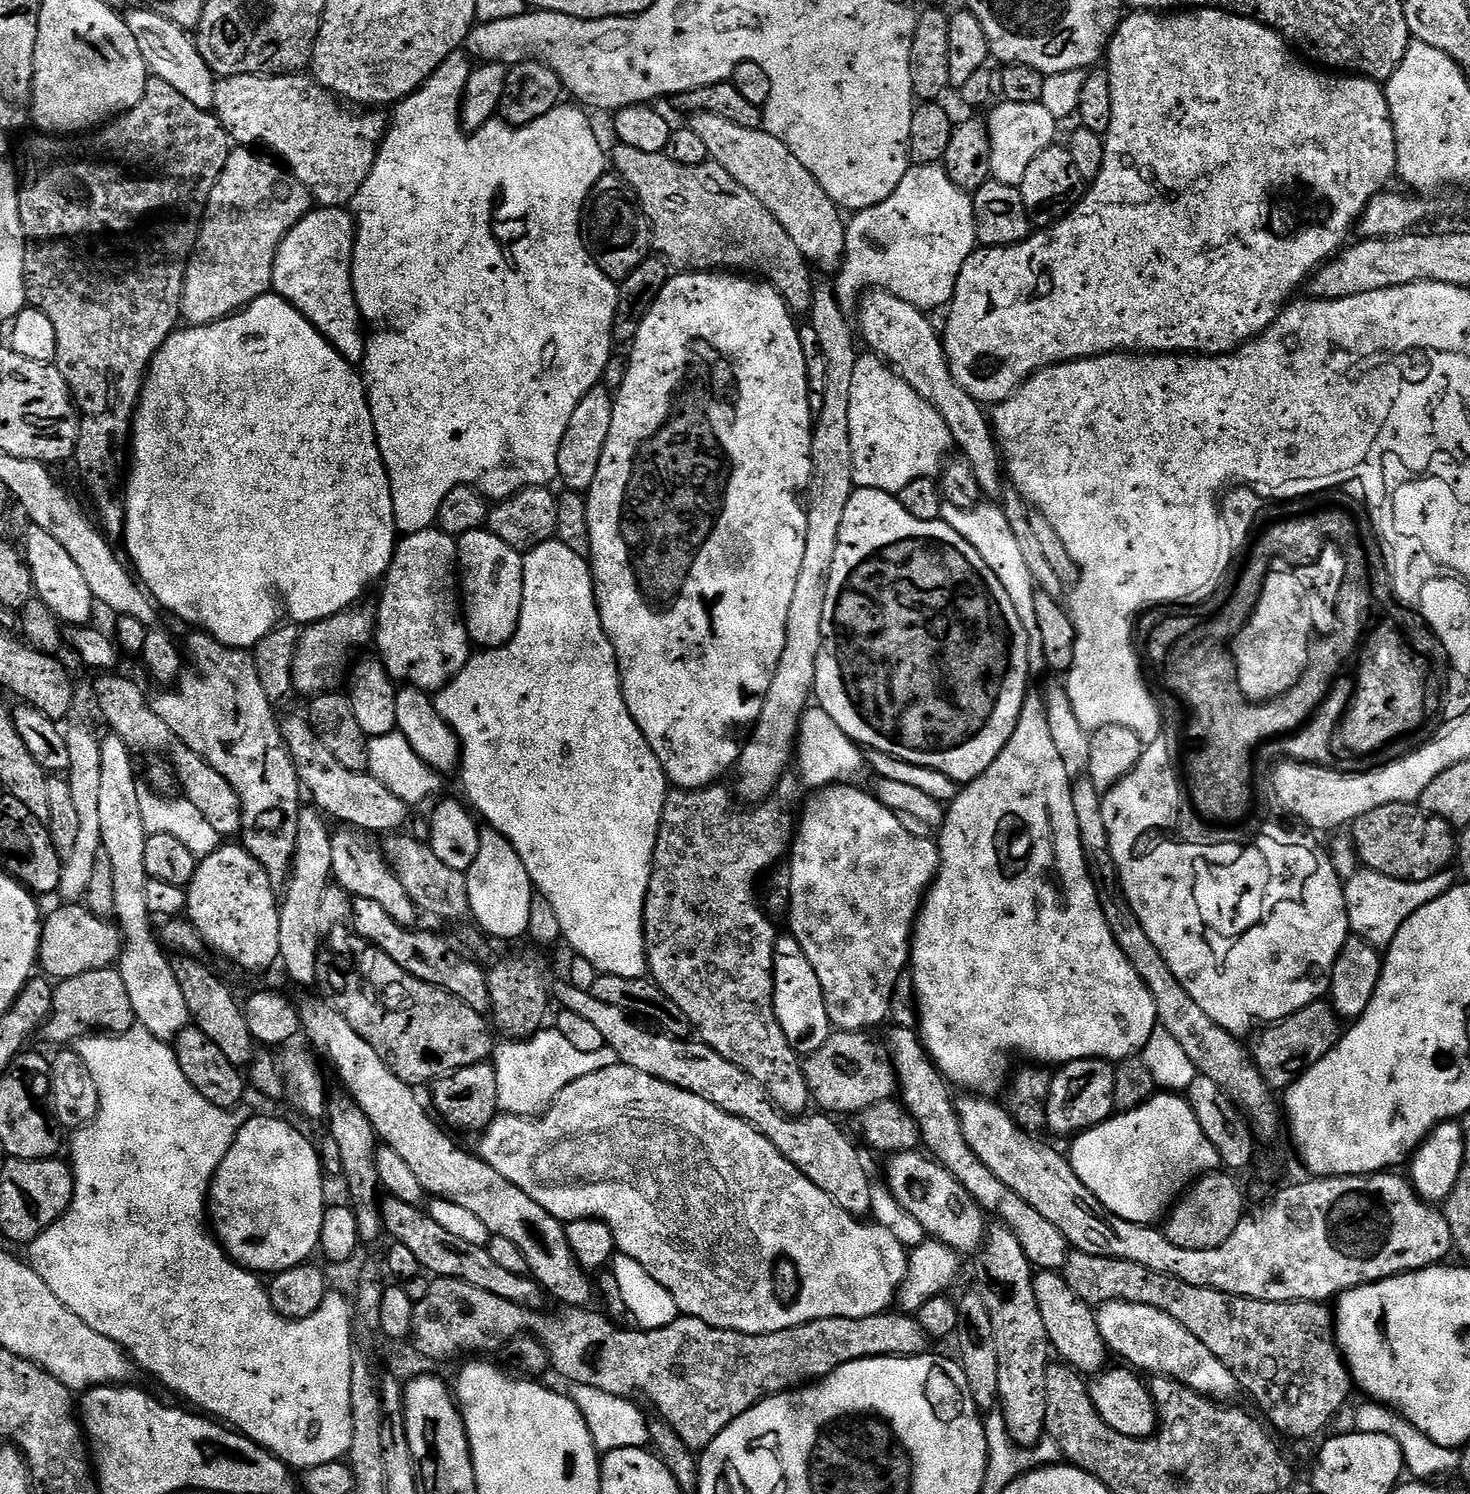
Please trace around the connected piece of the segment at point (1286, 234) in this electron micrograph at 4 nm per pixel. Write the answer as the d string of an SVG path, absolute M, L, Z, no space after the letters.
M1198 8L1191 14L1161 14L1159 12L1133 11L1125 15L1116 32L1112 35L1112 42L1106 49L1106 67L1110 74L1111 94L1114 98L1114 114L1105 139L1105 166L1098 178L1091 185L1092 188L1080 200L1080 205L1073 207L1063 219L1056 220L1039 230L1020 244L1007 244L1001 248L977 247L972 253L962 274L956 283L956 293L947 309L948 321L942 324L942 339L944 352L948 355L948 365L962 390L966 390L981 406L995 406L1019 391L1021 384L1032 377L1035 372L1043 368L1053 368L1056 364L1068 364L1072 360L1084 360L1088 356L1108 356L1112 352L1127 352L1129 354L1199 354L1201 356L1224 356L1227 352L1234 352L1243 348L1249 341L1255 340L1267 333L1275 325L1277 319L1290 301L1297 295L1300 283L1307 281L1321 266L1333 259L1349 243L1348 235L1354 232L1358 221L1367 210L1368 204L1380 192L1389 187L1388 184L1398 172L1398 146L1396 145L1396 124L1392 121L1392 107L1388 101L1385 85L1378 80L1371 80L1369 76L1355 74L1333 74L1328 70L1321 70L1311 63L1303 64L1295 56L1293 45L1285 40L1275 28L1261 24L1259 20L1250 16L1240 16L1237 12L1230 12L1223 8Z

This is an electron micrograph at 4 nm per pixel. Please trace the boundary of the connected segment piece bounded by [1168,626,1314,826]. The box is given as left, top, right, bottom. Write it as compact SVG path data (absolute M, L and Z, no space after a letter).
M1200 626L1188 635L1180 637L1176 646L1180 648L1173 650L1172 661L1168 664L1168 684L1184 699L1185 706L1192 711L1193 716L1193 720L1188 724L1192 753L1189 754L1188 760L1186 756L1186 788L1190 799L1209 821L1220 826L1236 826L1232 824L1246 819L1252 812L1252 799L1256 796L1256 768L1252 765L1256 760L1256 747L1267 740L1275 741L1298 732L1312 719L1312 688L1308 688L1308 684L1298 682L1285 696L1280 696L1277 700L1257 702L1248 699L1240 688L1239 670L1235 664L1224 664L1226 644L1220 641L1219 630L1207 628Z

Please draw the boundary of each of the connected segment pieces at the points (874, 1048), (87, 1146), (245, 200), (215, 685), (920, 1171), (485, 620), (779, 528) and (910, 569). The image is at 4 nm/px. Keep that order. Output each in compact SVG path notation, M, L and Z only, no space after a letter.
M833 1031L826 1045L811 1053L803 1063L808 1088L814 1093L814 1102L828 1114L859 1114L878 1102L893 1099L899 1089L899 1080L891 1061L891 1053L878 1044L869 1033Z
M133 1030L123 1034L89 1034L83 1040L77 1040L74 1045L75 1052L81 1056L86 1062L86 1066L90 1070L90 1074L94 1074L96 1085L100 1091L100 1115L96 1117L95 1121L77 1131L76 1136L71 1137L70 1148L72 1144L72 1160L70 1159L70 1167L72 1176L76 1179L75 1193L72 1195L72 1204L69 1206L64 1217L60 1220L54 1221L52 1225L41 1234L37 1240L32 1241L27 1245L26 1255L27 1263L31 1264L33 1270L42 1278L42 1282L46 1282L46 1286L50 1286L50 1290L54 1290L54 1294L58 1298L58 1302L62 1302L71 1312L78 1314L84 1322L90 1325L94 1330L98 1330L98 1334L102 1334L106 1338L110 1338L115 1344L120 1345L137 1365L140 1364L152 1376L157 1376L166 1387L172 1392L177 1392L180 1396L185 1396L189 1400L189 1405L195 1406L197 1409L203 1410L207 1415L213 1418L219 1418L221 1421L227 1422L229 1425L235 1426L244 1435L253 1438L265 1438L269 1436L270 1439L276 1440L293 1440L296 1443L296 1452L305 1460L305 1465L311 1466L314 1464L329 1464L335 1460L344 1460L352 1451L352 1439L354 1438L354 1422L352 1421L352 1406L350 1398L350 1388L352 1386L352 1358L354 1355L354 1304L351 1299L347 1300L342 1293L336 1290L329 1291L328 1296L322 1302L322 1306L314 1313L310 1314L310 1318L302 1318L301 1320L289 1320L288 1317L283 1316L277 1308L272 1304L271 1294L269 1292L269 1285L264 1284L257 1273L252 1272L249 1268L244 1268L243 1265L236 1263L231 1256L224 1250L223 1244L216 1238L211 1227L210 1217L208 1215L208 1189L211 1185L214 1174L218 1170L218 1166L222 1166L222 1158L226 1158L226 1154L232 1148L232 1143L236 1137L237 1132L240 1131L241 1121L235 1120L232 1117L233 1113L226 1108L219 1108L214 1106L207 1100L198 1089L190 1083L188 1076L182 1070L182 1066L178 1062L173 1045L171 1043L159 1040L154 1034L145 1032L143 1030Z
M244 146L233 147L214 190L208 196L206 215L200 225L200 238L196 241L196 250L188 262L188 274L184 279L182 316L189 325L212 324L215 320L222 320L247 308L258 297L269 295L276 251L280 249L288 231L304 215L313 211L312 193L297 176L279 163L271 164L252 152L255 151Z
M196 634L186 644L186 656L192 659L193 668L179 677L173 692L160 692L151 697L151 706L166 726L170 728L175 739L180 740L185 749L198 754L207 763L218 770L230 781L239 793L243 806L242 843L248 852L262 862L263 866L274 878L287 877L296 859L296 847L300 834L300 792L302 785L296 763L292 760L281 717L276 717L277 706L268 696L263 678L260 676L256 657L251 651L243 648L231 648L209 634Z
M923 1151L897 1152L888 1164L888 1184L897 1200L922 1222L931 1239L949 1244L961 1254L981 1247L986 1239L986 1213L939 1160Z
M487 527L475 528L459 537L460 567L462 569L462 599L468 621L468 632L481 649L500 648L509 644L520 630L520 615L524 612L524 556L521 549L506 542Z
M713 270L710 272L685 272L673 275L662 294L654 302L650 314L642 322L634 341L636 349L632 352L632 361L628 364L628 373L623 373L623 383L615 393L616 409L614 410L614 426L611 427L610 438L606 442L606 450L602 462L598 466L596 482L590 489L587 497L588 529L591 532L590 563L596 581L596 593L601 609L604 628L607 629L616 650L616 660L620 663L621 683L624 686L624 697L633 712L637 724L644 731L644 736L652 743L657 755L664 762L664 771L667 772L669 781L677 789L707 788L717 782L723 781L728 771L735 769L740 762L742 739L740 731L751 729L759 720L766 696L772 685L778 662L786 646L786 632L790 618L790 604L794 602L794 590L798 587L798 573L802 570L802 558L806 558L806 534L808 533L808 513L805 505L800 505L800 492L807 493L812 483L812 435L814 433L814 400L810 395L807 376L806 355L800 341L800 329L797 322L792 321L794 313L788 307L779 288L773 288L767 282L756 278L749 278L744 274L733 274L728 270Z
M856 488L846 506L846 518L842 518L842 534L838 538L838 554L834 554L834 570L830 574L830 594L828 599L834 603L830 608L830 622L824 625L824 646L818 654L816 686L814 689L814 696L818 701L819 707L824 708L825 712L838 722L838 726L846 732L849 738L865 749L872 752L884 752L887 756L893 756L906 762L914 762L918 766L930 766L930 770L942 770L942 774L946 774L961 786L978 779L996 761L998 754L1002 754L1002 750L1010 742L1010 738L1020 721L1020 715L1024 709L1024 700L1030 695L1030 688L1028 688L1028 667L1030 667L1028 632L1024 628L1024 617L1014 606L1006 586L1002 586L998 574L988 565L986 558L982 558L982 554L978 550L974 550L974 546L970 546L970 542L966 542L966 538L962 538L962 534L958 534L958 530L951 528L943 518L934 522L922 522L922 518L914 518L914 514L907 512L902 506L902 502L893 493L874 490L873 488Z

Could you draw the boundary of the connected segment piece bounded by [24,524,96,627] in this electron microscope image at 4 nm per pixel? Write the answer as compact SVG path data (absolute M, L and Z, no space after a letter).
M29 525L24 552L34 578L36 596L48 605L61 623L71 627L87 627L92 621L96 601L87 585L86 577L78 562L70 556L66 548L49 531L36 525Z

